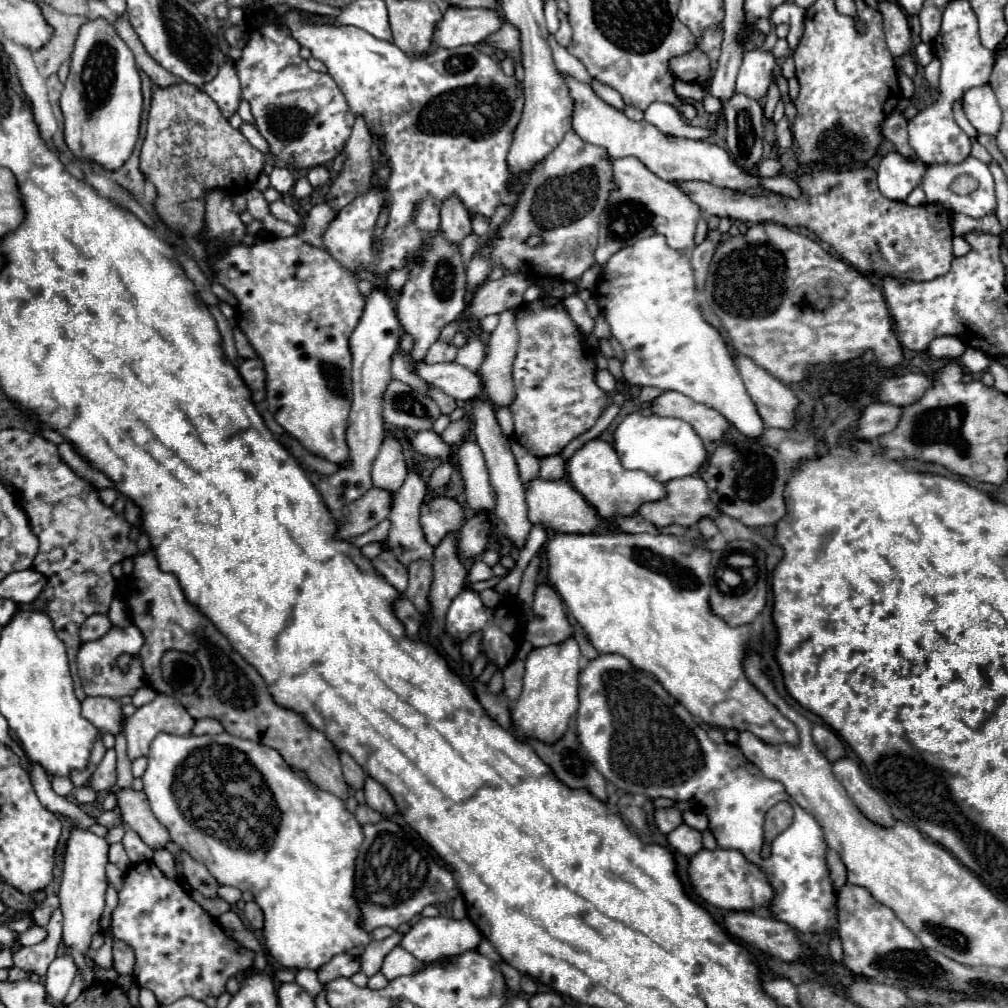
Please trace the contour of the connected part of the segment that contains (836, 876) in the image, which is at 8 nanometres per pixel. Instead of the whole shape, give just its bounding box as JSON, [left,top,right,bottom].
[828,850,846,890]

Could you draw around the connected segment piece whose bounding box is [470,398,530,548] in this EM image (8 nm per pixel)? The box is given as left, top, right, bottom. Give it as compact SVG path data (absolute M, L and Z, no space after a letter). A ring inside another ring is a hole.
M474 398L470 402L470 422L472 422L474 436L478 436L476 442L484 452L486 466L488 466L488 472L490 472L490 482L494 484L494 492L496 492L496 498L498 498L498 504L496 504L496 514L498 514L498 520L500 520L498 522L498 532L506 534L516 546L522 548L524 540L530 532L530 522L526 520L528 508L526 508L526 500L524 500L524 486L522 486L522 480L518 476L516 460L510 452L508 438L502 434L500 424L496 420L494 404L488 398Z

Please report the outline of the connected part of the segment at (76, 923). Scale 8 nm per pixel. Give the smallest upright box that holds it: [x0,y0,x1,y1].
[60,830,108,988]

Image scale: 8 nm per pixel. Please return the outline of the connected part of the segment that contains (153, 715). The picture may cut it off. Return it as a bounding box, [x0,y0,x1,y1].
[124,694,194,760]

